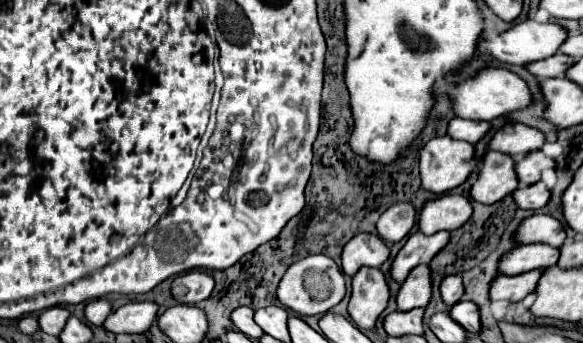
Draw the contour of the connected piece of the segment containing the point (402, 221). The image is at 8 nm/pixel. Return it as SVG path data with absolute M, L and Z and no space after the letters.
M395 203L391 205L377 221L377 231L381 239L387 241L401 241L415 223L415 209L409 203Z

